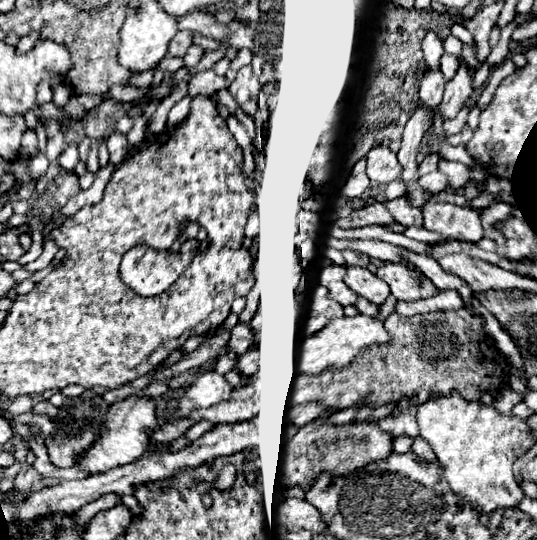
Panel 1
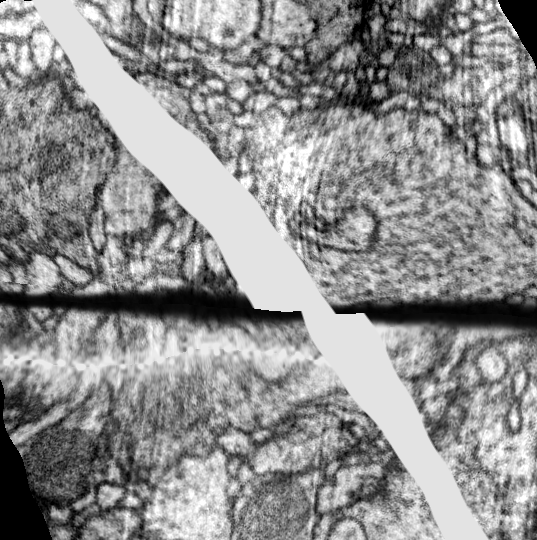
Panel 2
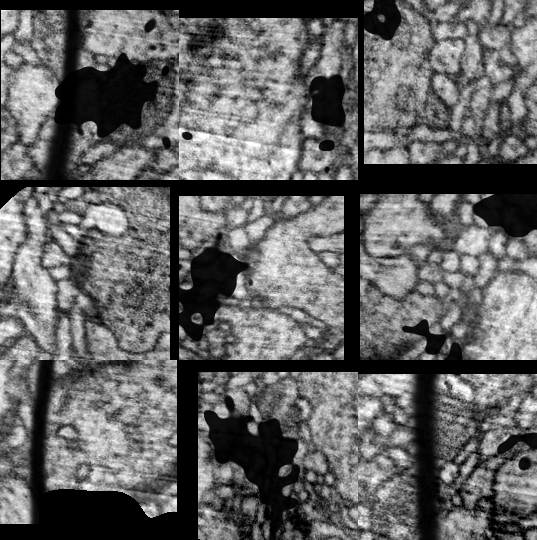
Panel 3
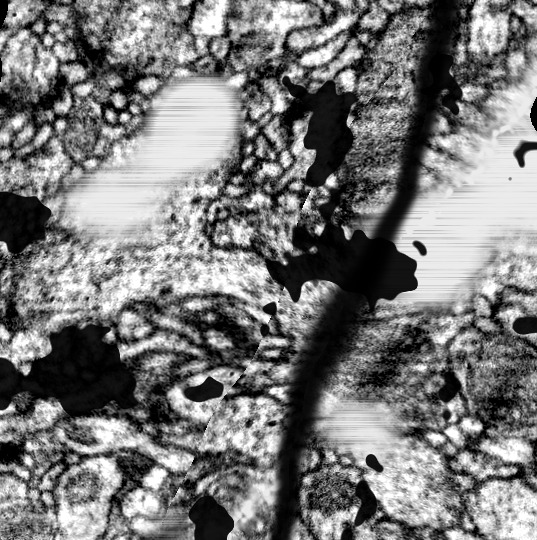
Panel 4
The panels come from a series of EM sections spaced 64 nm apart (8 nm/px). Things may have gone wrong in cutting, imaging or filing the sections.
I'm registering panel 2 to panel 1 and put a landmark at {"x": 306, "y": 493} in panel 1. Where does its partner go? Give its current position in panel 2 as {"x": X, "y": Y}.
{"x": 328, "y": 464}

